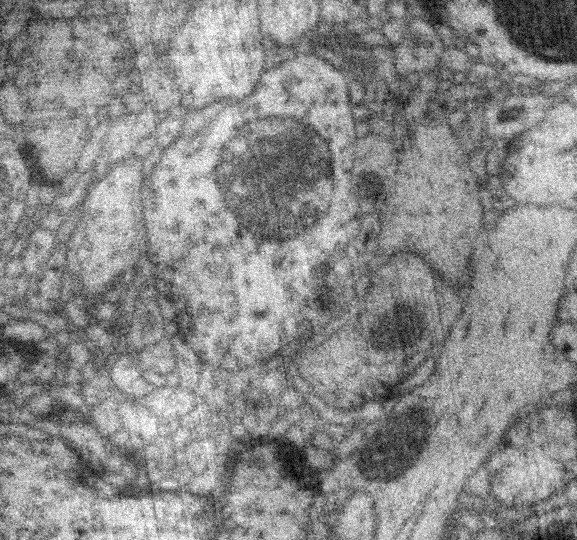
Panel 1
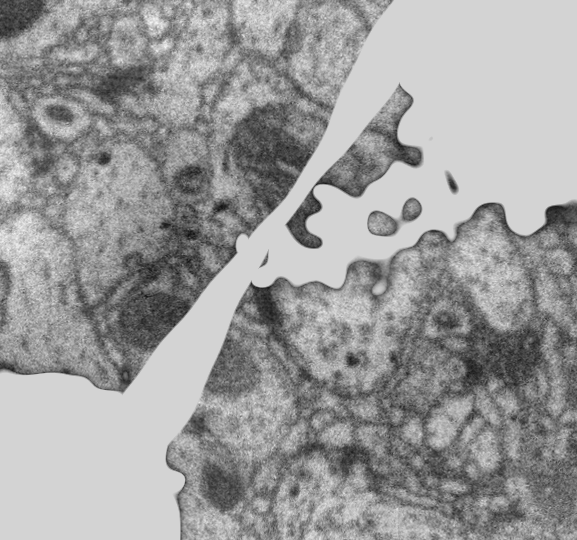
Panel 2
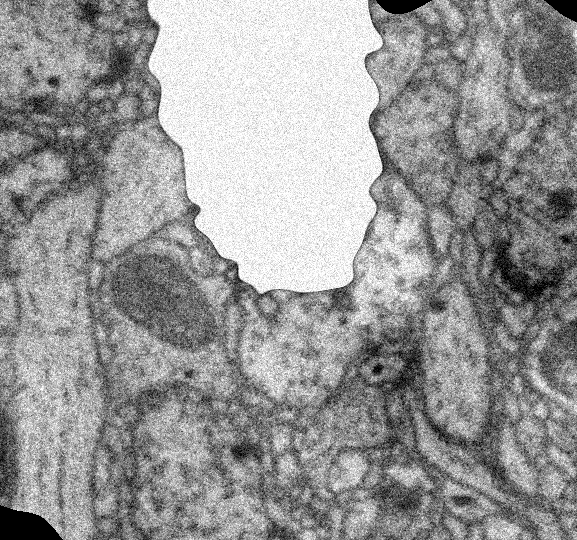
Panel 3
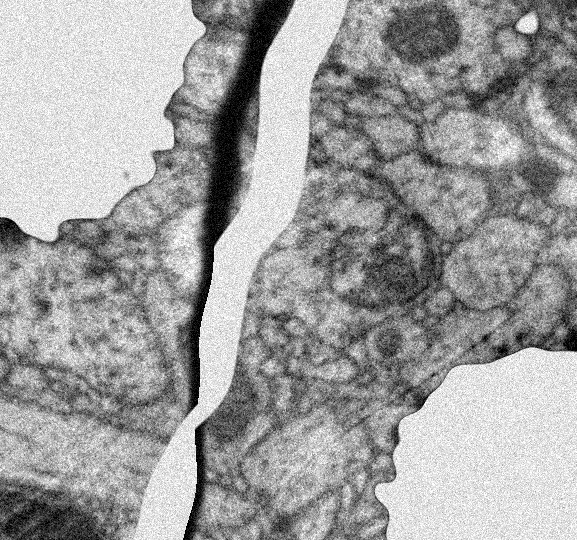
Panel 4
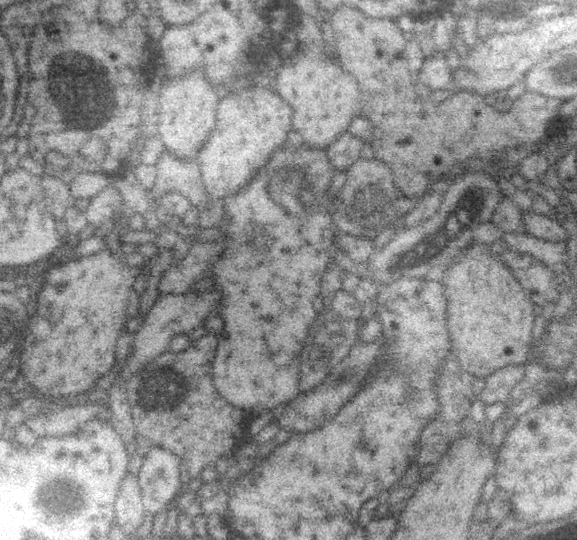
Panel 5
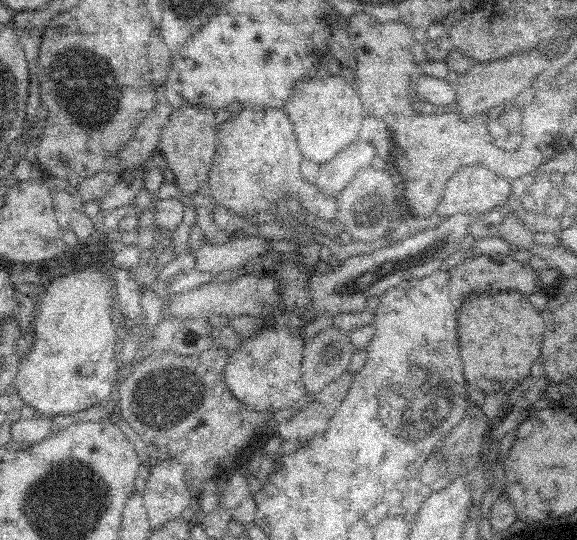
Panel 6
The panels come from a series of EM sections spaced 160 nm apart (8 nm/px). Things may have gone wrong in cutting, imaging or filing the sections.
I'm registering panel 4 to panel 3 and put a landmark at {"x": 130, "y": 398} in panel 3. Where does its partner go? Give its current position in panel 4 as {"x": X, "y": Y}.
{"x": 123, "y": 381}

